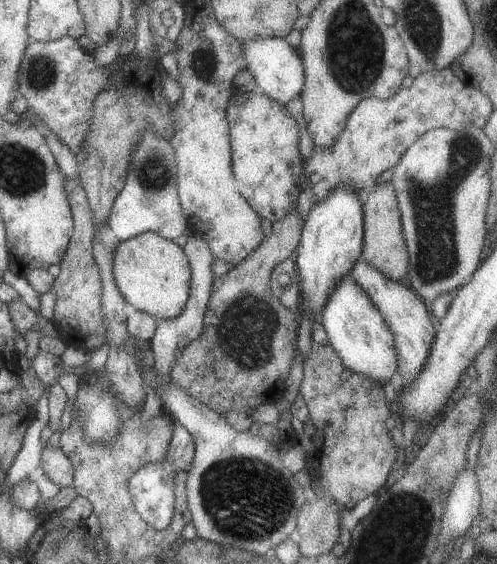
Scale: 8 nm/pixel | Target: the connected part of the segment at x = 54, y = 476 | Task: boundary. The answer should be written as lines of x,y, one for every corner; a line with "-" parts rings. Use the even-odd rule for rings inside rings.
41,441
41,465
38,472
57,485
58,488
69,487
73,481
73,466
60,447
53,447
48,441

